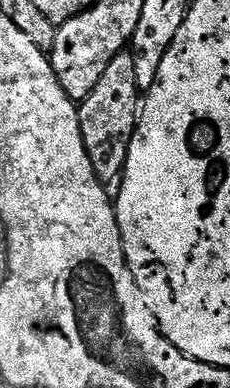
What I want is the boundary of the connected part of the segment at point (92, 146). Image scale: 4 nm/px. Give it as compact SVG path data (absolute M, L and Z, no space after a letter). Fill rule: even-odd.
M124 50L109 62L101 82L79 105L79 125L81 138L85 142L85 154L93 162L97 178L104 182L118 181L123 175L123 167L129 158L129 142L135 133L141 107L141 90L137 86L137 66L130 50Z

